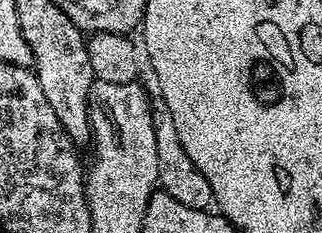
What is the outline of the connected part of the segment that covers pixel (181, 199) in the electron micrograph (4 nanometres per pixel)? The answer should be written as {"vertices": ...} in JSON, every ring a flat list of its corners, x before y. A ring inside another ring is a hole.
{"vertices":[[143,32,134,33,130,37,130,42,137,67,137,80,149,93,151,118,155,127,156,147,159,155,160,176,158,183,160,189,165,190,169,196,175,197,179,204,184,204,187,208,206,210,214,203,211,186,207,183,207,178,195,168,195,164,192,163,191,158,183,149,183,144,179,141,179,134,176,131,175,120,172,119,171,108,168,107,167,100,163,97,163,92,159,85,159,76,156,75,155,66,151,61,146,36]]}

